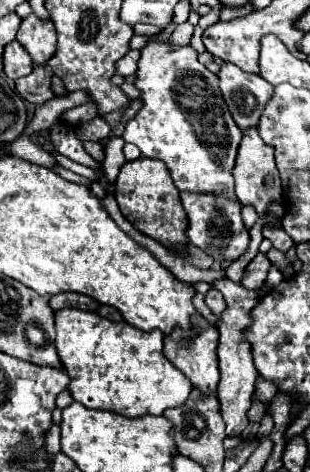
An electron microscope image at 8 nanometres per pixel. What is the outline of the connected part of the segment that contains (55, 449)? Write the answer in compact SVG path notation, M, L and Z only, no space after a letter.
M53 424L53 428L49 430L49 434L47 434L47 438L45 438L45 446L47 446L47 452L49 452L51 456L61 452L61 444L59 444L59 426Z

